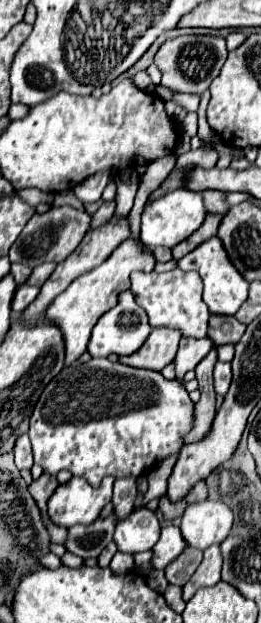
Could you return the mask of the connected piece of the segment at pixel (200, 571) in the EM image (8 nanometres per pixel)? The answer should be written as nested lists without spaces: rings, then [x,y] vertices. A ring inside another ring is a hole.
[[[217,545],[205,549],[205,557],[193,577],[183,585],[183,601],[189,601],[197,589],[211,587],[221,581],[221,551]]]

